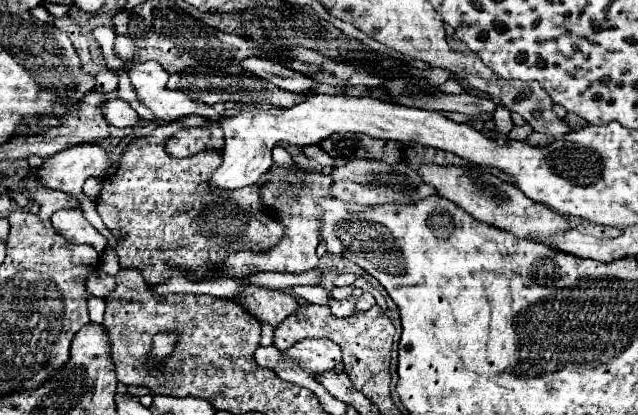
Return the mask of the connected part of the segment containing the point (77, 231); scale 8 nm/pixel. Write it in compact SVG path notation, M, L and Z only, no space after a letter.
M59 209L53 213L51 223L57 229L57 233L63 235L69 243L87 243L95 247L99 255L107 245L105 237L85 219L81 209Z

